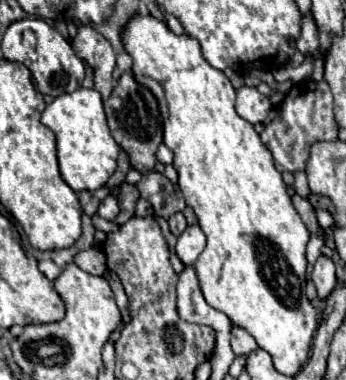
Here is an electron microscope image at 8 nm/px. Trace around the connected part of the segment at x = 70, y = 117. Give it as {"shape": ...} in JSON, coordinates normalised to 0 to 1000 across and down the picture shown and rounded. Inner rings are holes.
{"shape":[[[231,229],[214,245],[185,245],[133,276],[121,297],[121,324],[156,345],[168,382],[168,429],[179,471],[225,503],[277,503],[306,487],[318,461],[335,450],[335,413],[347,387],[318,355],[306,329],[306,303],[295,287],[295,261],[277,234]]]}

